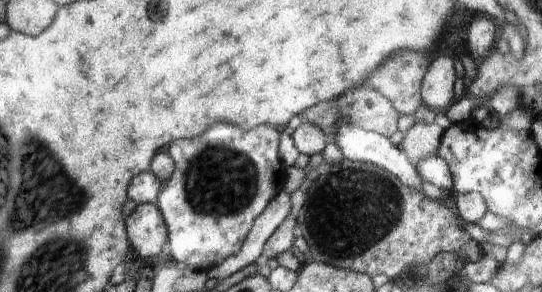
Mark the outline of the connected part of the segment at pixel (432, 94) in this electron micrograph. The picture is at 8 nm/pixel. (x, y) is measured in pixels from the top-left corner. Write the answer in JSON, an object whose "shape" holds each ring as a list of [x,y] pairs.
{"shape":[[[439,56],[430,62],[424,74],[421,94],[423,104],[434,111],[444,110],[455,101],[453,86],[455,84],[454,59]]]}

